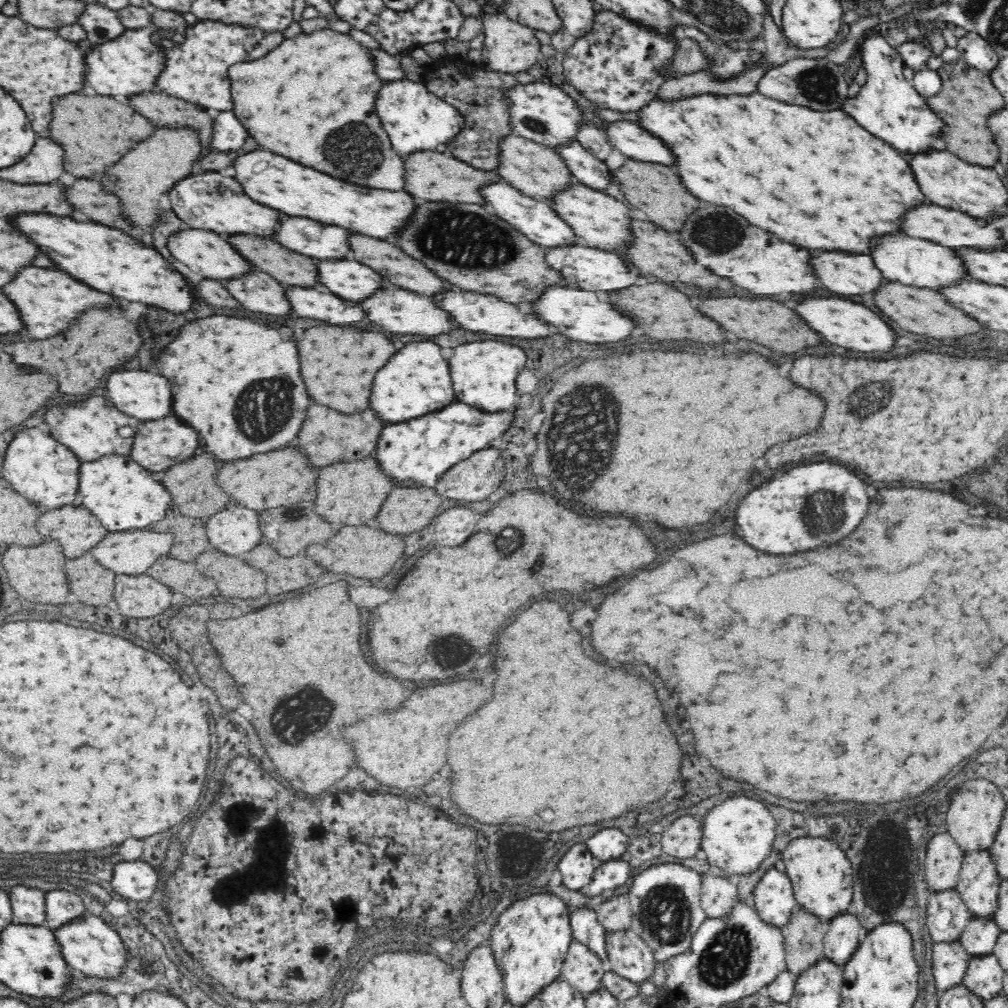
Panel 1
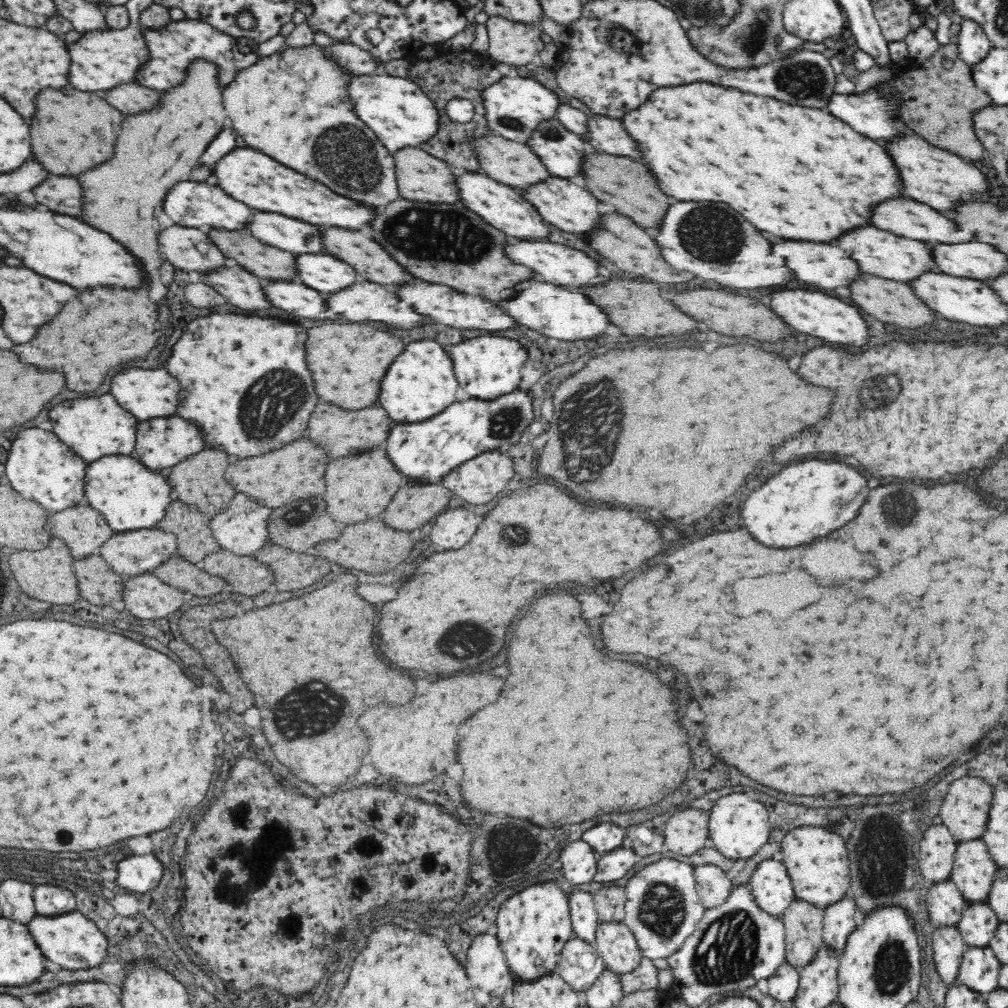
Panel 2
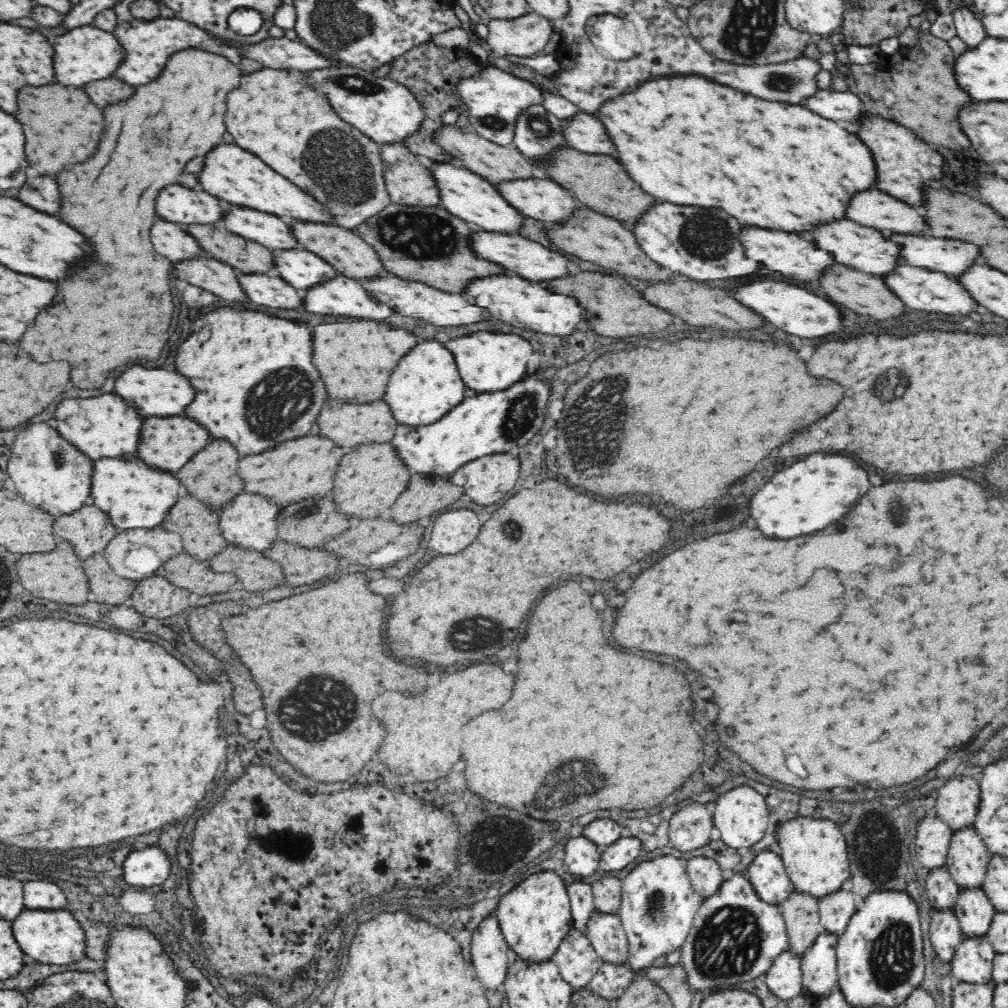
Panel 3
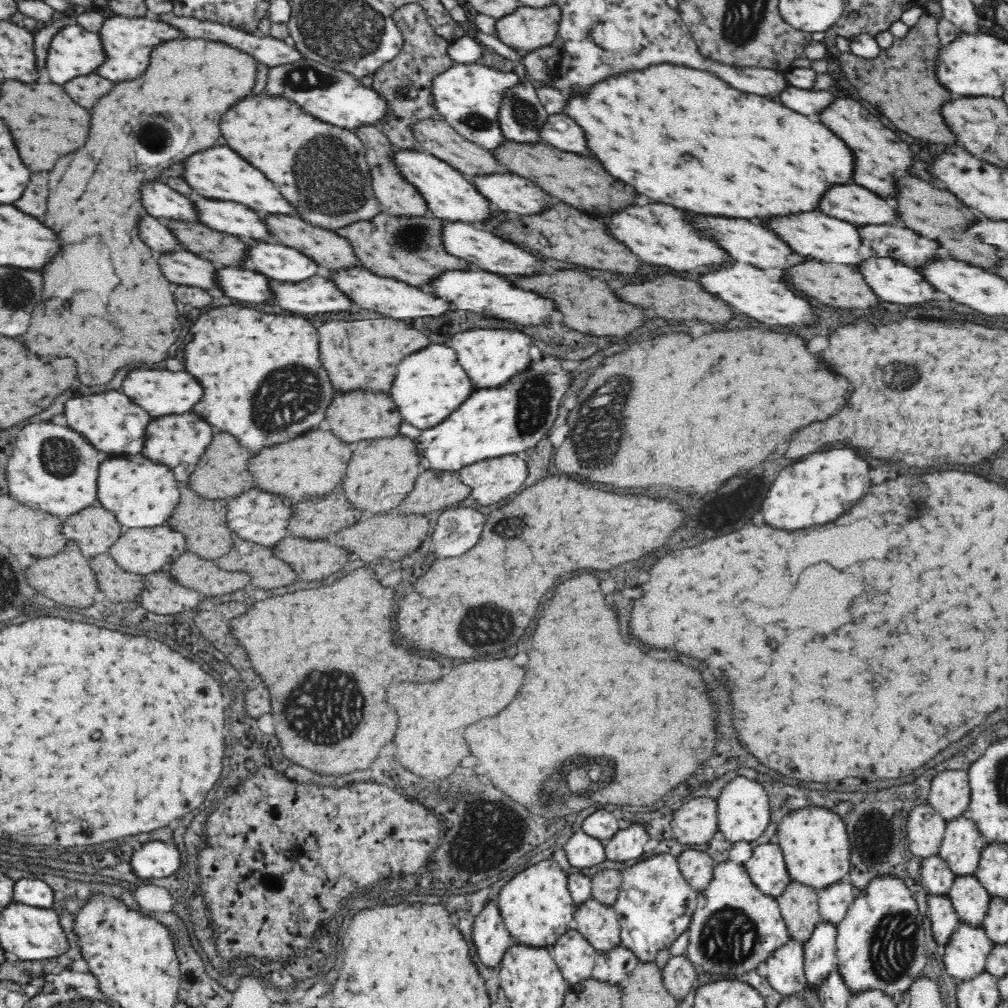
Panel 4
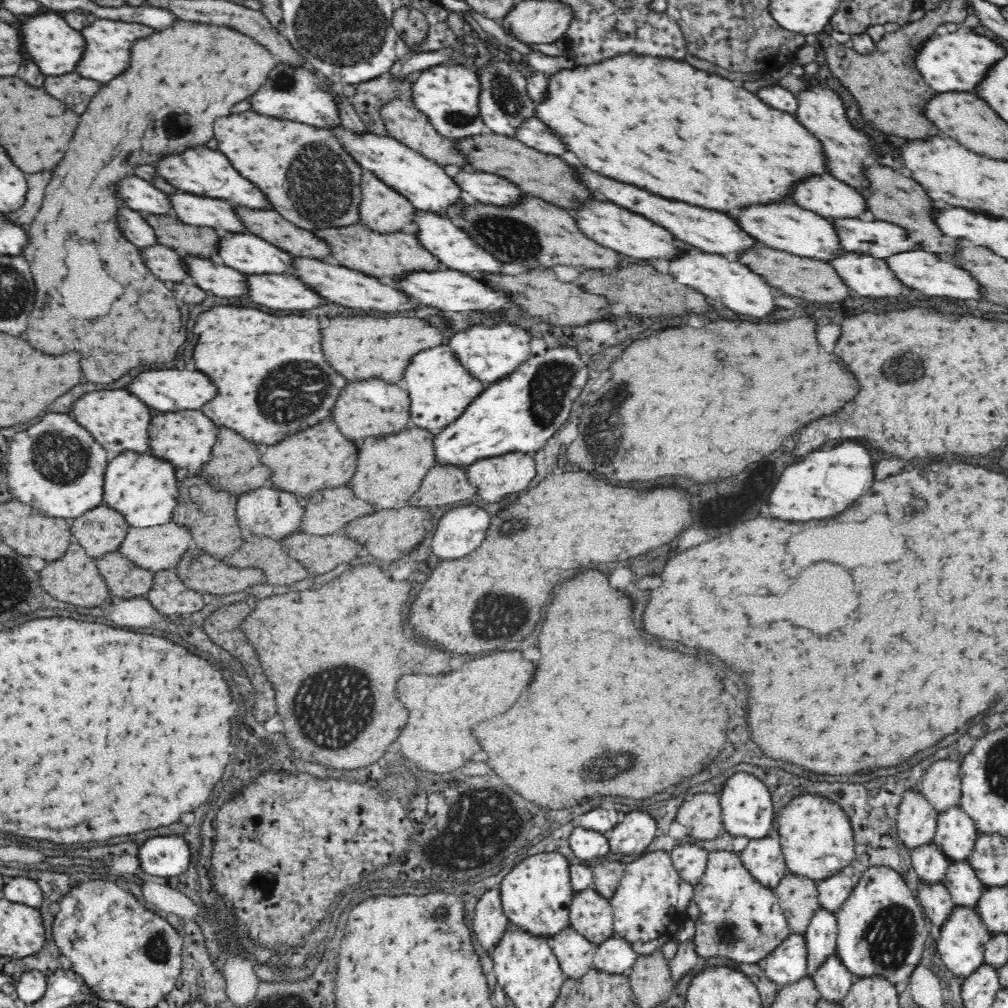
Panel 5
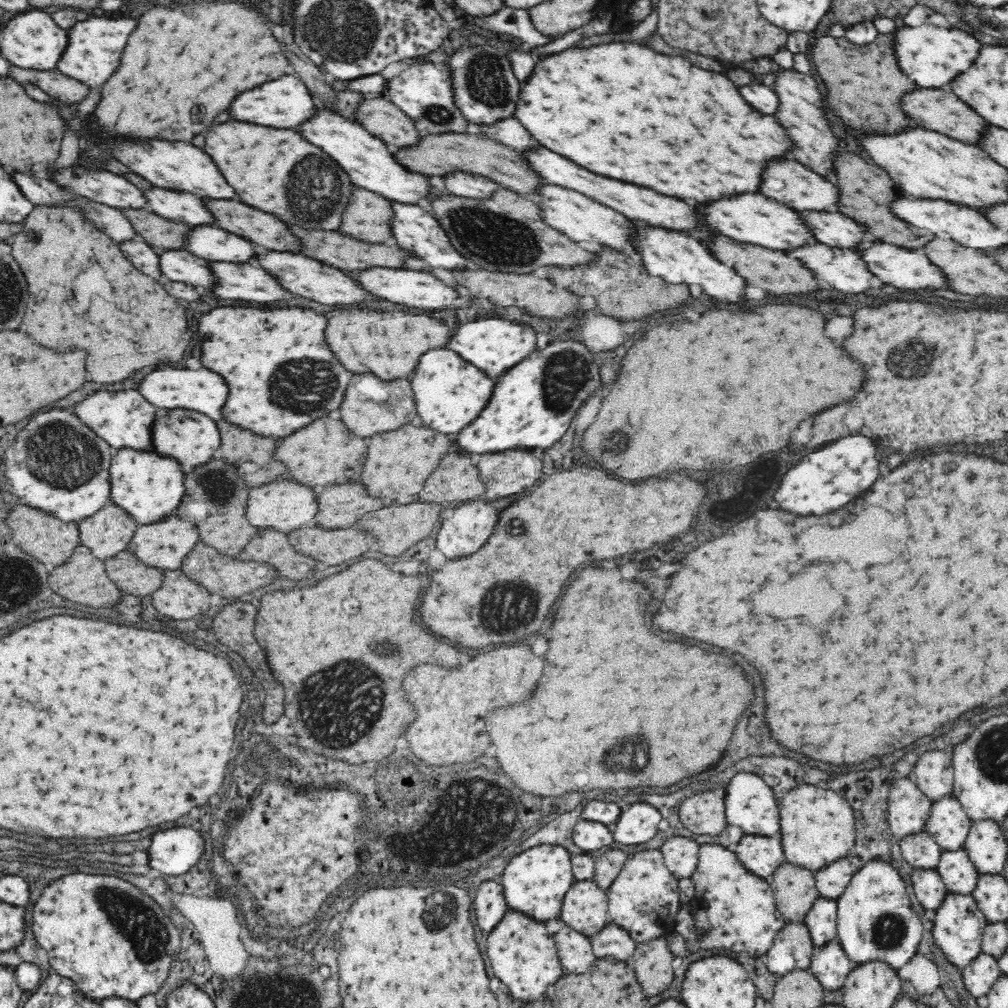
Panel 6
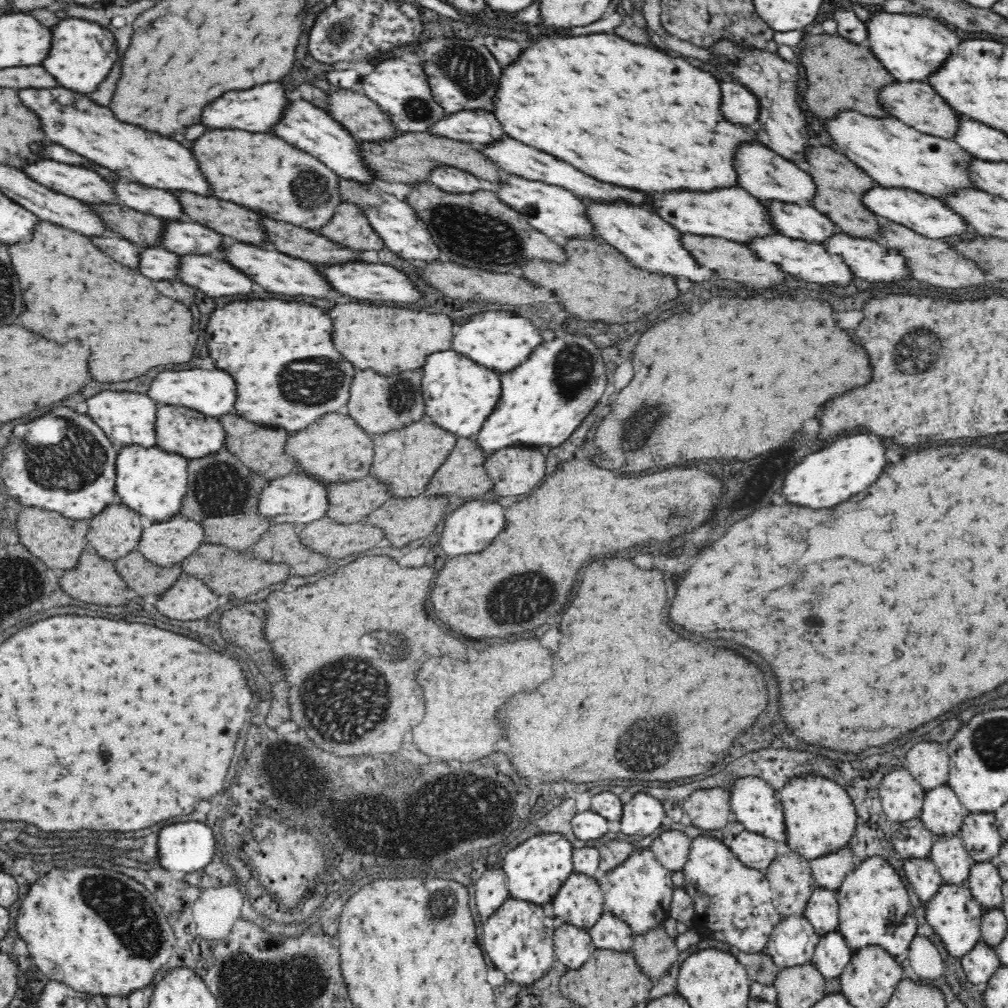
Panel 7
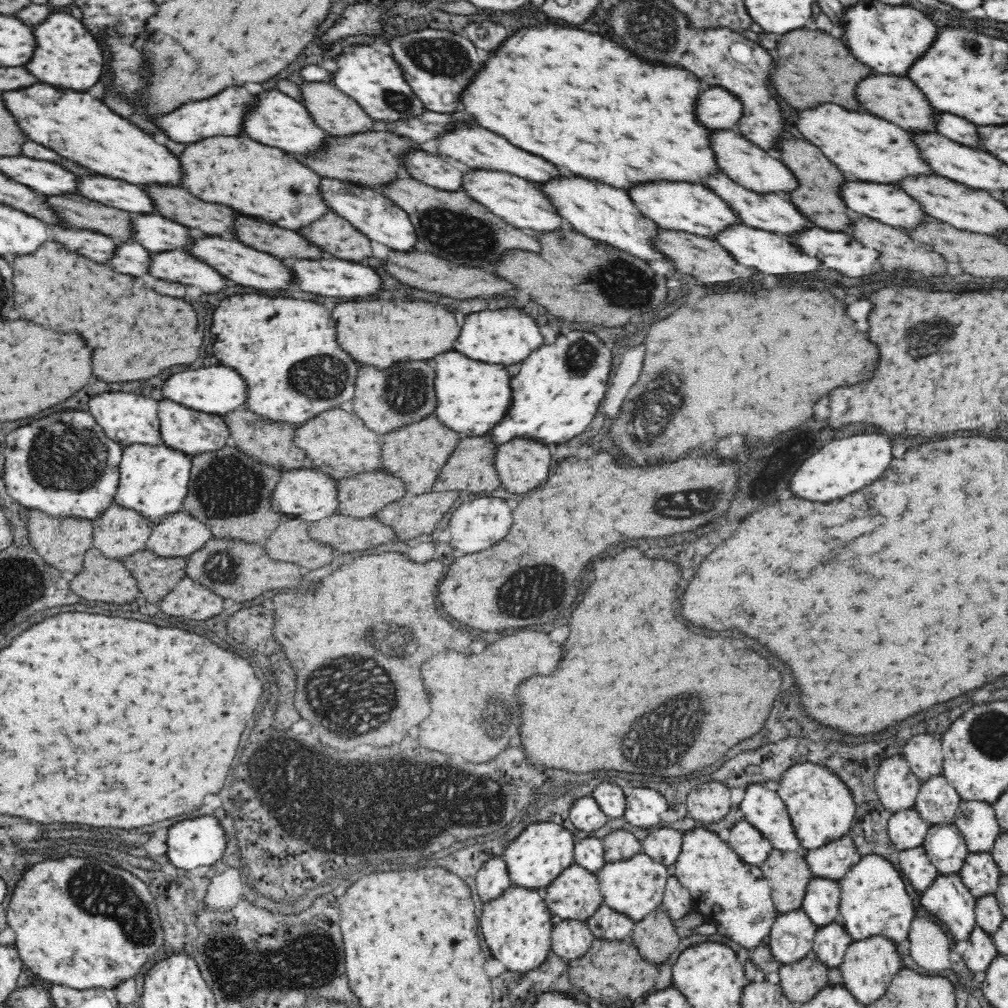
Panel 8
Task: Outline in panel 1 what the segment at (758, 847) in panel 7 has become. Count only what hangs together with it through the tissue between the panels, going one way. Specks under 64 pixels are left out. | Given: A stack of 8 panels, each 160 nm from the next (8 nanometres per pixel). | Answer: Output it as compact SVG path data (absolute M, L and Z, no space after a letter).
M775 867L759 880L752 898L758 916L766 924L779 929L789 923L790 916L798 908L789 876Z

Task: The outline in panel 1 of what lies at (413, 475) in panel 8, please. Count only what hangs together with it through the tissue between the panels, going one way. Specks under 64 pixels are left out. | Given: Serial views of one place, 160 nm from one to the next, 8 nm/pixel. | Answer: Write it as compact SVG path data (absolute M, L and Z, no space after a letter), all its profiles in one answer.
M368 458L366 462L324 466L316 476L314 510L328 522L336 522L340 526L346 524L360 526L376 516L388 492L390 492L390 480L386 480L386 476L380 472L374 458Z

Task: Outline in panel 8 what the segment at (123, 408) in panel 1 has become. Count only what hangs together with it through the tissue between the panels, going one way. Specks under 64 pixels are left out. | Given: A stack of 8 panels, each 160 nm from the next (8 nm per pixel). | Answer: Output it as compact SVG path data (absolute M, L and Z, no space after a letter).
M212 366L212 368L200 368L200 370L190 370L190 372L184 372L184 374L174 374L172 378L168 378L162 386L162 394L164 398L176 402L176 404L182 404L182 406L188 406L188 408L194 408L194 410L206 410L208 414L226 414L226 412L232 412L236 410L238 406L242 406L242 400L244 400L244 384L242 384L242 378L230 370L230 368L224 368L224 366Z

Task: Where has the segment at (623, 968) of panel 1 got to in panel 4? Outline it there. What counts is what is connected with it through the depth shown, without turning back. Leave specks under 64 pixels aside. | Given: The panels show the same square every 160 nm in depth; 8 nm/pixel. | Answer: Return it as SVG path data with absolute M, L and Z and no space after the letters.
M590 899L575 909L576 929L599 952L613 951L621 944L621 925L613 907Z

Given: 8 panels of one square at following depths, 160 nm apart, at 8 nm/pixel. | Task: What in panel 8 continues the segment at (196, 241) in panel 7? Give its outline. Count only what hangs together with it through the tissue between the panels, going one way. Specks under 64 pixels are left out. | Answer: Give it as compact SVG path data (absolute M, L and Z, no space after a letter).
M136 214L134 241L144 245L151 253L190 249L194 236L190 227L170 220L160 214Z

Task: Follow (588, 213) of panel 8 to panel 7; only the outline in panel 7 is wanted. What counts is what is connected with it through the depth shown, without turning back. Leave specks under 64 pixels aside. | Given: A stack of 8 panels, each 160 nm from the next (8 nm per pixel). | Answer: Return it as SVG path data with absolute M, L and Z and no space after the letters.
M590 204L590 218L598 226L601 242L608 242L620 252L624 252L640 270L650 274L662 274L672 278L686 278L692 282L710 282L716 278L714 270L702 268L690 250L682 244L682 232L662 220L658 214L650 214L646 208L634 208L628 204L606 206L606 204Z

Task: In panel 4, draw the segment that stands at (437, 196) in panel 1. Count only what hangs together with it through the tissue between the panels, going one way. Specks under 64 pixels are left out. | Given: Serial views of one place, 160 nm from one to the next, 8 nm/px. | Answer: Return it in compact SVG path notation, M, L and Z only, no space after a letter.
M364 127L356 131L366 145L366 159L370 165L372 173L372 184L374 193L380 201L380 212L394 213L394 215L404 216L424 216L430 214L430 207L426 204L426 197L422 195L420 189L404 176L398 168L397 161L394 160L396 146L390 143L390 139L380 131L378 127Z

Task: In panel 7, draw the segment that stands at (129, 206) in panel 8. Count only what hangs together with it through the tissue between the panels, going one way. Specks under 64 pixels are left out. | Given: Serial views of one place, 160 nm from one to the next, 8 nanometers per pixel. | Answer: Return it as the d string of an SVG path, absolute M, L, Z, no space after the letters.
M116 184L116 188L118 188L118 194L120 194L122 202L134 210L162 217L169 221L194 222L186 214L180 198L176 194L172 194L172 192L166 192L166 190L160 190L159 188L148 188L148 186L142 186L142 184Z

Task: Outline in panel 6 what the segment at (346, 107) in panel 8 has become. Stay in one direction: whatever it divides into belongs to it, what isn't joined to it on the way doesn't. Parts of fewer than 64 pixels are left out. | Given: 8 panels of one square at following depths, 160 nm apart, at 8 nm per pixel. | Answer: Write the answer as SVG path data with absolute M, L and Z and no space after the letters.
M371 95L362 102L356 121L393 149L417 147L422 138L414 118L390 98L379 95Z

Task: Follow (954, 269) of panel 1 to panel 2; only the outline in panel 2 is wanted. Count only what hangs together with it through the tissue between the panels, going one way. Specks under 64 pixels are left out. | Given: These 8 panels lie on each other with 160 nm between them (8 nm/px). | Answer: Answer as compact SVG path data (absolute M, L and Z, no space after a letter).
M868 226L868 228L860 228L858 232L850 232L850 236L844 236L840 240L842 248L846 248L846 252L850 252L862 266L864 272L880 276L880 278L888 278L888 280L896 280L896 282L914 282L916 278L920 278L922 274L928 272L936 272L938 264L934 260L934 252L926 246L927 243L902 238L890 232L884 232L880 228Z

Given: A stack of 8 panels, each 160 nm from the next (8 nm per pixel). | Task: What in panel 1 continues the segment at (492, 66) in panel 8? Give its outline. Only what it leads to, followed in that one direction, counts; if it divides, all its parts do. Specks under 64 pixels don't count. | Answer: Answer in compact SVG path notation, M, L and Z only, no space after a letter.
M752 94L752 96L724 96L724 98L714 98L714 96L694 96L688 100L680 100L680 102L664 102L662 98L652 100L647 105L642 106L637 111L640 115L640 124L644 128L648 128L650 132L658 134L662 140L668 142L670 148L674 148L676 156L678 156L678 170L684 178L684 184L690 188L690 192L706 202L718 204L718 206L728 206L734 212L738 212L742 218L746 218L750 224L770 230L772 234L776 234L778 238L786 240L786 242L794 242L802 248L810 248L810 250L840 250L840 252L852 252L852 254L872 254L876 250L876 242L878 238L884 238L888 234L898 234L902 232L904 226L904 218L910 210L924 206L926 194L922 192L916 174L912 170L912 166L904 160L904 156L898 154L896 148L892 148L890 144L886 144L884 140L872 136L866 128L862 128L850 114L846 114L844 109L830 110L830 112L814 112L810 108L804 106L794 106L794 104L786 104L786 102L778 102L778 100L770 100L762 94Z

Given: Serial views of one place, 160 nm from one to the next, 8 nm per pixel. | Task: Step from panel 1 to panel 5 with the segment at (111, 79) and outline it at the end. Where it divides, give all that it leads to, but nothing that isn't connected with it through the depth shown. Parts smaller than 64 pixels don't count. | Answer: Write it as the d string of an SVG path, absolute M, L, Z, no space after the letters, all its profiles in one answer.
M45 11L32 18L28 24L24 24L24 40L26 40L26 50L34 56L38 66L46 76L62 76L70 74L76 70L78 62L86 54L86 39L82 32L74 30L68 26L66 20L56 16L56 12Z

